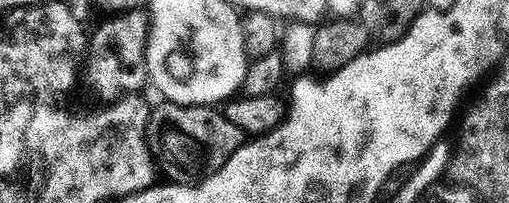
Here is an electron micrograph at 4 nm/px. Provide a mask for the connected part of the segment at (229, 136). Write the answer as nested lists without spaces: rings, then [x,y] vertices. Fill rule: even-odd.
[[[172,100],[158,101],[158,106],[153,106],[148,111],[145,128],[145,142],[150,151],[159,151],[162,160],[159,166],[167,170],[168,181],[173,184],[196,184],[204,178],[209,178],[234,154],[246,141],[247,135],[236,127],[234,119],[219,114],[215,108],[208,106],[184,106]]]

